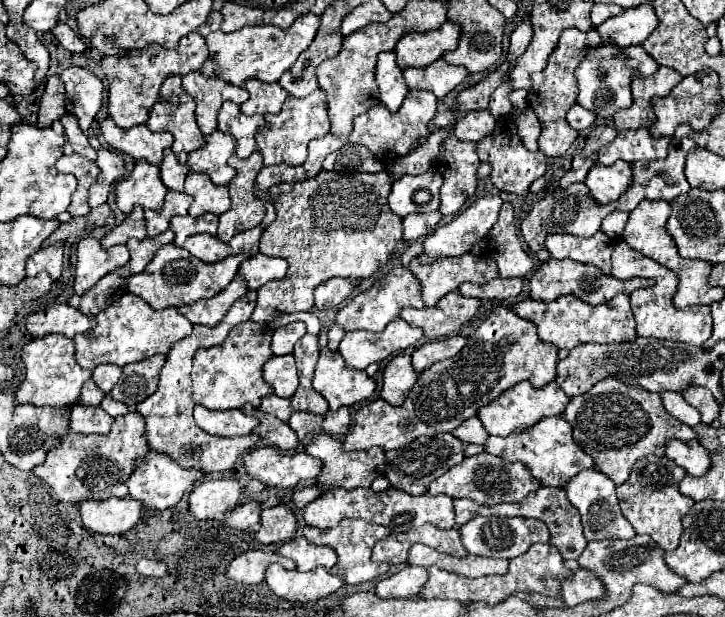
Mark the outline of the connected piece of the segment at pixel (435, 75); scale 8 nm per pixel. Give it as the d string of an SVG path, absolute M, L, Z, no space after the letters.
M444 58L436 60L432 66L424 70L416 68L406 68L404 70L404 80L408 88L416 90L430 90L438 98L444 98L450 94L458 84L462 84L468 76L468 70L464 66L452 66Z

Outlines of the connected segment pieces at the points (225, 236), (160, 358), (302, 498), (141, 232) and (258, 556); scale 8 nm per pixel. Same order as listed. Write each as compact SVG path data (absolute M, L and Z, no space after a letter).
M252 152L250 158L246 160L234 154L228 160L228 164L236 170L236 176L228 184L232 206L228 212L220 216L220 224L218 224L220 240L230 240L234 234L258 226L266 212L264 202L254 196L254 180L260 168L264 166L260 152Z
M156 354L152 358L126 364L120 380L112 388L112 396L124 402L126 406L134 408L136 404L140 404L142 400L146 400L150 394L156 392L164 362L166 362L166 356Z
M308 486L308 488L304 488L304 490L294 490L292 502L294 502L296 508L304 508L308 502L312 502L312 500L318 498L318 496L320 496L320 492L316 490L316 486Z
M136 206L124 218L122 224L118 224L112 232L108 232L102 238L102 246L104 246L104 250L108 250L110 246L126 244L130 238L136 238L136 240L144 240L146 238L146 220L144 220L144 210L140 206Z
M248 550L230 562L228 578L246 584L260 584L264 580L268 564L272 562L280 562L280 556L264 550Z

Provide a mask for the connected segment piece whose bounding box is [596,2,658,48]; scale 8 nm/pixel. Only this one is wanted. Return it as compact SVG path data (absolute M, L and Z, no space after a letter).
M652 2L640 4L638 8L624 10L622 14L606 20L596 30L604 34L604 38L614 38L616 46L628 48L642 44L658 26L658 16L654 12Z

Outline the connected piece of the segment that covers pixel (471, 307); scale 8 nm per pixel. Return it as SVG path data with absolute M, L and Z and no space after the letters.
M452 292L446 294L434 308L402 310L400 318L404 318L412 326L422 328L426 338L440 340L446 336L454 336L454 332L458 332L460 326L466 324L478 308L478 298L464 298L458 292Z

